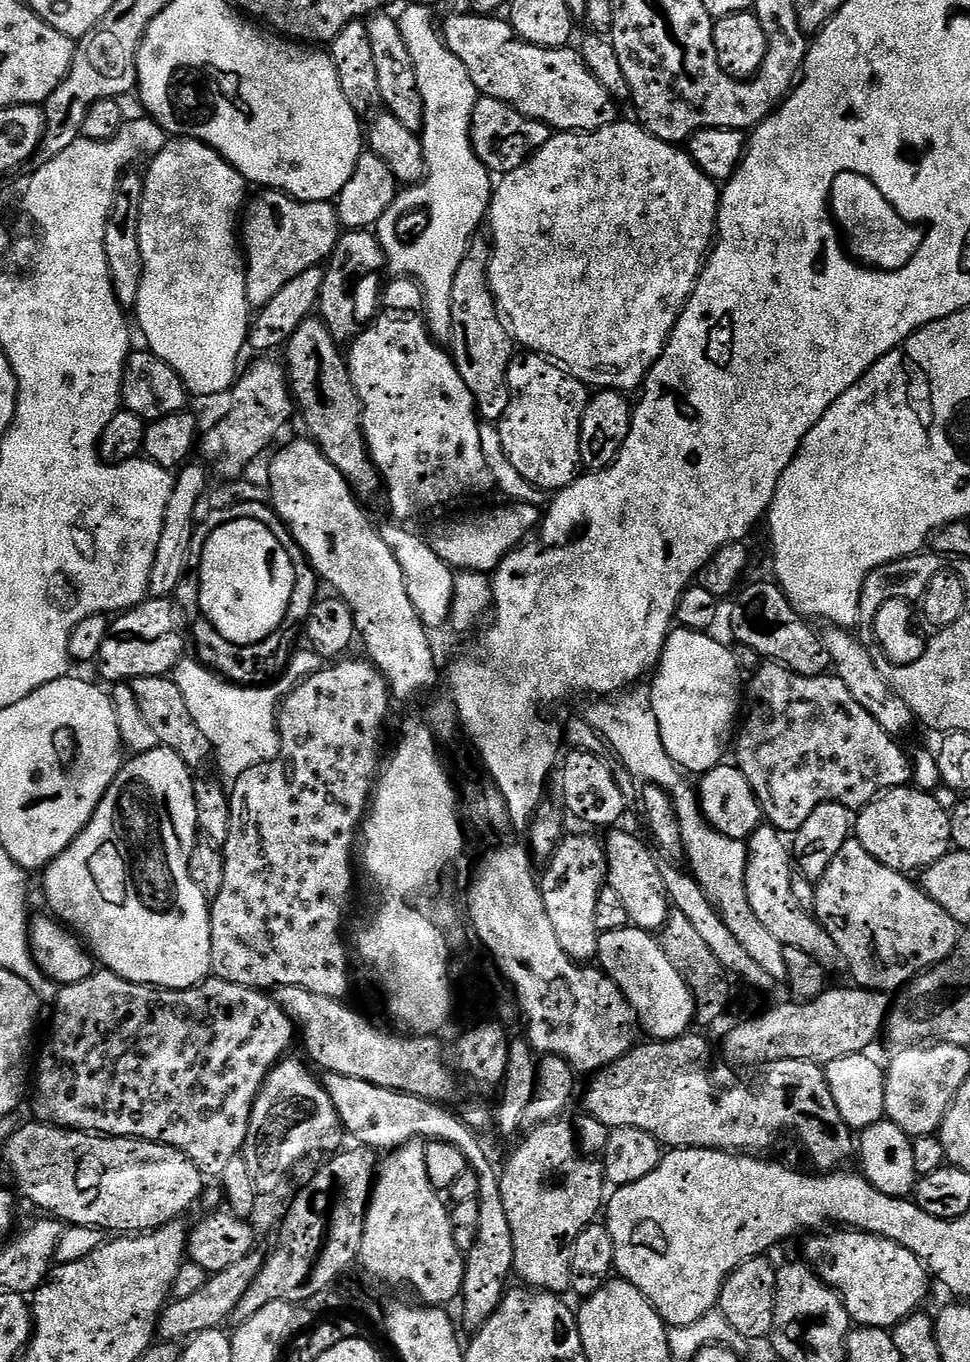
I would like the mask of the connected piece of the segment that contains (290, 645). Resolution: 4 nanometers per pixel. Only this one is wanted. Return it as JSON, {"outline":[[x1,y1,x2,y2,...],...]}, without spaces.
{"outline":[[276,518,273,521,271,521,270,527,274,538,278,538,278,542,282,542,282,546,286,550,286,554,290,554,290,562,294,566,294,594,286,618,280,623,278,630,274,630,274,634,270,634,257,644,235,644,222,638,222,634,218,634,218,630,214,630,214,626,208,620,197,618,192,624,190,644,191,647,192,644,196,647,195,659,199,660,204,667,211,668,217,676,241,686,268,686,287,673,288,663,292,661,298,648,296,635,299,632,301,635,302,629,308,623,310,610,321,595,322,581,313,570,308,555,304,553,302,546,298,546,298,542,293,538,290,529,284,525,283,520]]}

